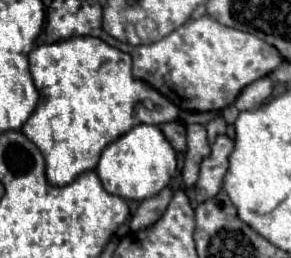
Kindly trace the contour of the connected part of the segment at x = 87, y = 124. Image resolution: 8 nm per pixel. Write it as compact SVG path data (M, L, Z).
M74 36L58 40L54 44L42 44L36 46L28 58L34 84L42 96L38 108L22 126L22 132L44 154L46 178L52 186L64 186L72 182L78 174L94 170L104 146L108 146L108 142L116 140L120 134L128 132L132 126L138 126L140 122L148 124L172 122L178 118L178 108L168 98L164 98L158 90L154 90L146 82L132 76L132 58L100 38Z

